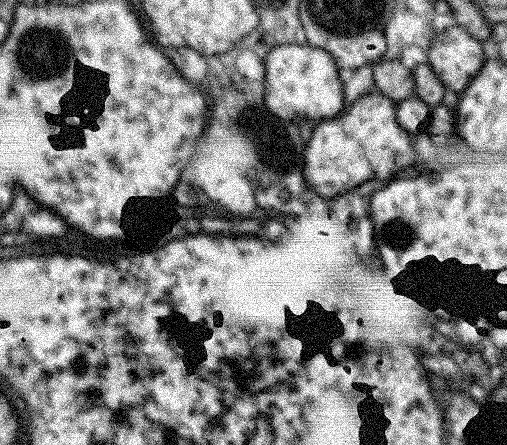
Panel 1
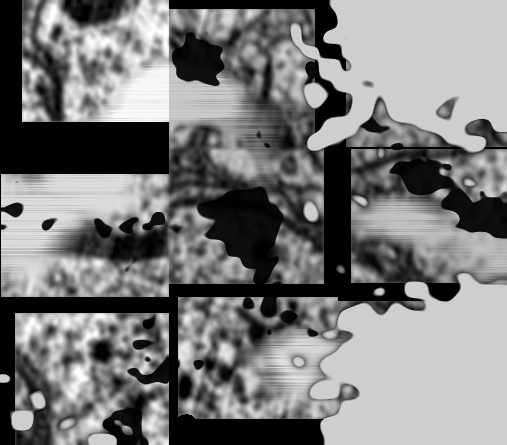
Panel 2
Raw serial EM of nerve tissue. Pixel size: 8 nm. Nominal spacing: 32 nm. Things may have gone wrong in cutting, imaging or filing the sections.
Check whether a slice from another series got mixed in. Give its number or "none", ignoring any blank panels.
none

